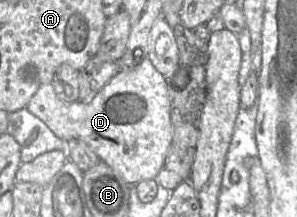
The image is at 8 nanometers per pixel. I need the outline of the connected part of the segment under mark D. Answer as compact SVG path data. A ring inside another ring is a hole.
M148 58L143 59L133 70L119 70L89 103L64 102L57 97L51 84L43 84L26 108L60 139L66 141L77 139L85 142L101 161L110 166L129 185L136 185L143 180L155 180L172 145L170 100L166 77L155 69Z

